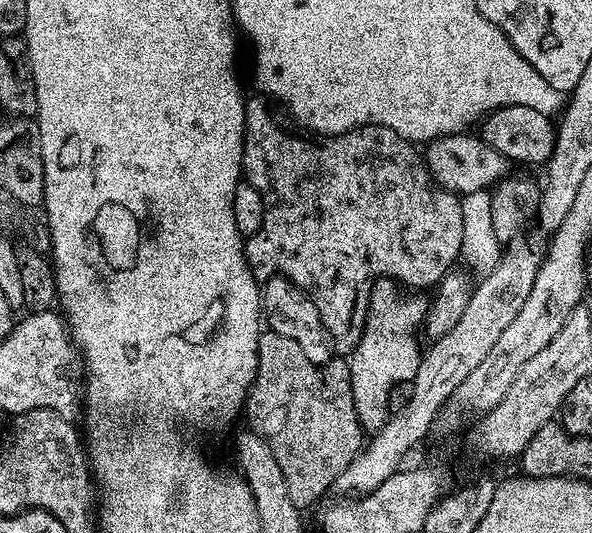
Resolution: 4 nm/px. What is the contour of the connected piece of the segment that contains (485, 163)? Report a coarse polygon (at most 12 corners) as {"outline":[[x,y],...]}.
{"outline":[[478,135],[433,137],[422,156],[439,188],[488,191],[510,162]]}

